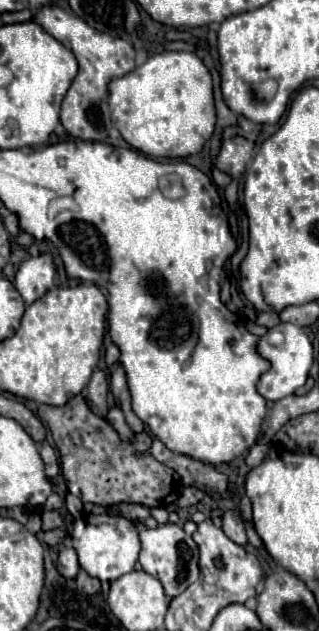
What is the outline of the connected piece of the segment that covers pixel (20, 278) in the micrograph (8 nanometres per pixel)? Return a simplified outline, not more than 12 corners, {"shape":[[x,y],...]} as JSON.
{"shape":[[48,253],[26,259],[16,271],[16,289],[26,305],[54,285]]}

